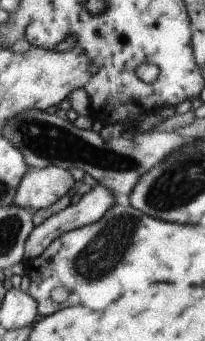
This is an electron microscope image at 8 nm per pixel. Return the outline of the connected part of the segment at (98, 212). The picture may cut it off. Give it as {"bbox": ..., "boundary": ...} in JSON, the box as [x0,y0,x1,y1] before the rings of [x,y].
{"bbox":[25,185,116,260],"boundary":[[[96,185],[90,192],[82,195],[79,202],[68,205],[68,208],[50,216],[32,230],[25,244],[25,260],[41,256],[48,245],[61,234],[100,220],[100,216],[104,216],[106,210],[110,210],[110,206],[114,204],[116,198],[112,191]]]}

